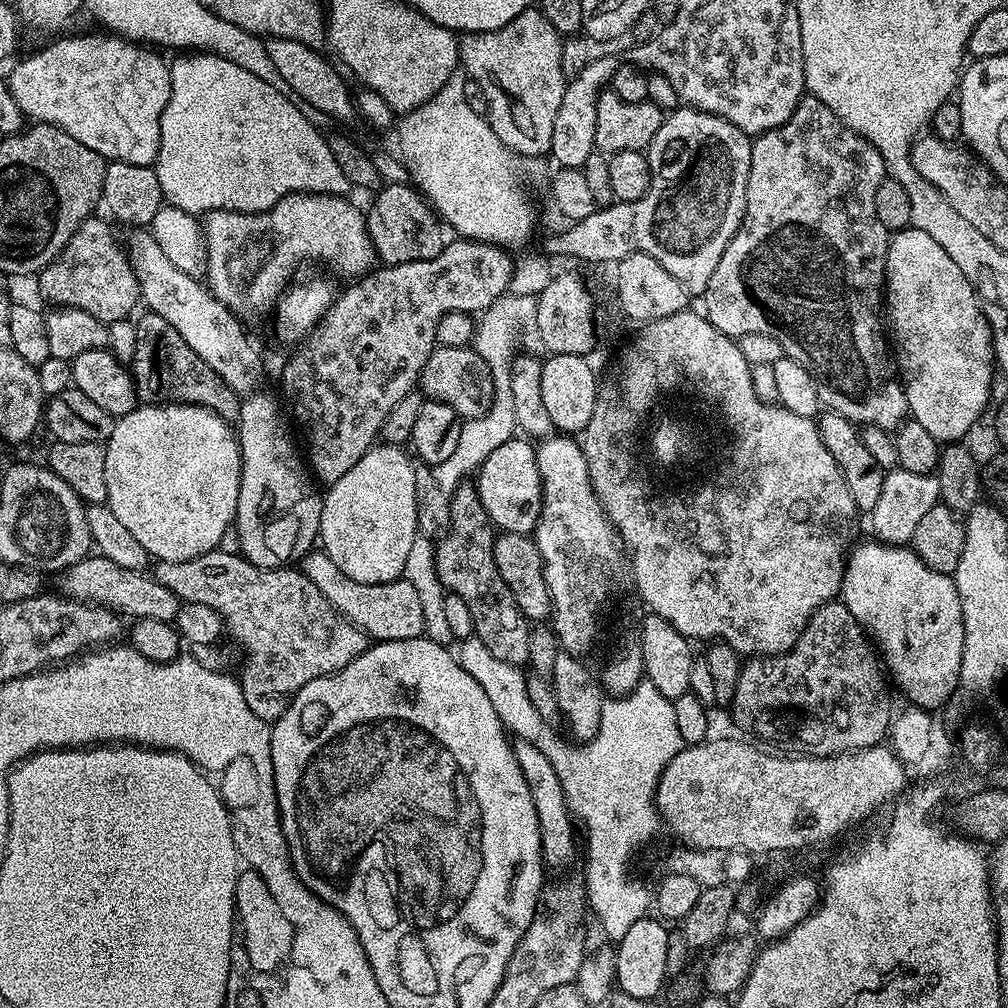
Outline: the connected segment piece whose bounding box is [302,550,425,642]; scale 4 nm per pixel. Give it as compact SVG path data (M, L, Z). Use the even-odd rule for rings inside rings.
M313 550L303 557L302 571L306 578L310 578L310 582L314 582L314 586L318 586L318 590L322 590L324 597L337 612L345 616L359 632L364 633L369 641L409 640L425 635L422 601L418 599L418 593L408 580L399 578L376 585L354 582L323 550Z

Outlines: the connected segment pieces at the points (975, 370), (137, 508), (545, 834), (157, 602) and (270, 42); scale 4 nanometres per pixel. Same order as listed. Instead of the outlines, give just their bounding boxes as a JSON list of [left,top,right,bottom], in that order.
[[884,226,994,441],[106,402,240,562],[512,739,578,869],[55,554,182,624],[264,36,357,121]]

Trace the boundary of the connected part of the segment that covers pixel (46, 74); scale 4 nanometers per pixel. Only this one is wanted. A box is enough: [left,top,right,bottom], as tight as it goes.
[6,34,172,165]

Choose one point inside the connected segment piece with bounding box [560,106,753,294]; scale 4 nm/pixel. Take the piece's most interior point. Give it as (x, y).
(700, 163)

